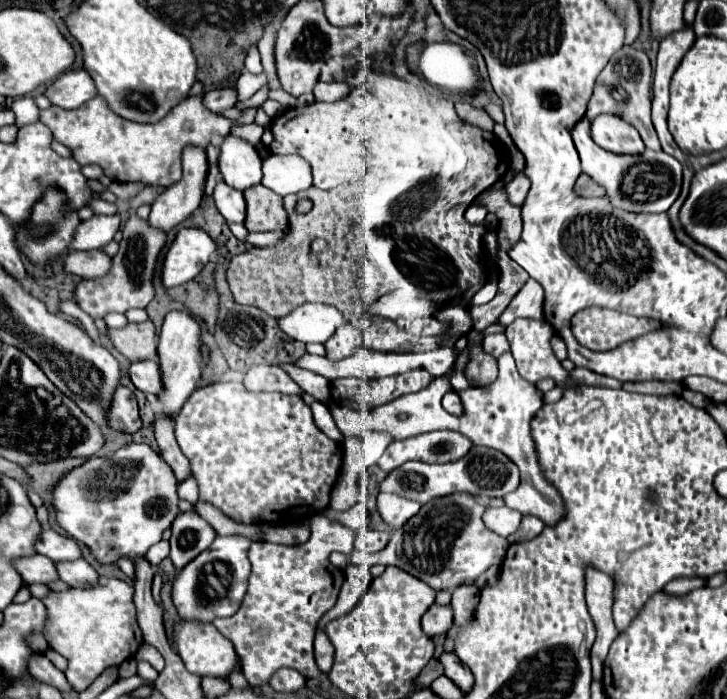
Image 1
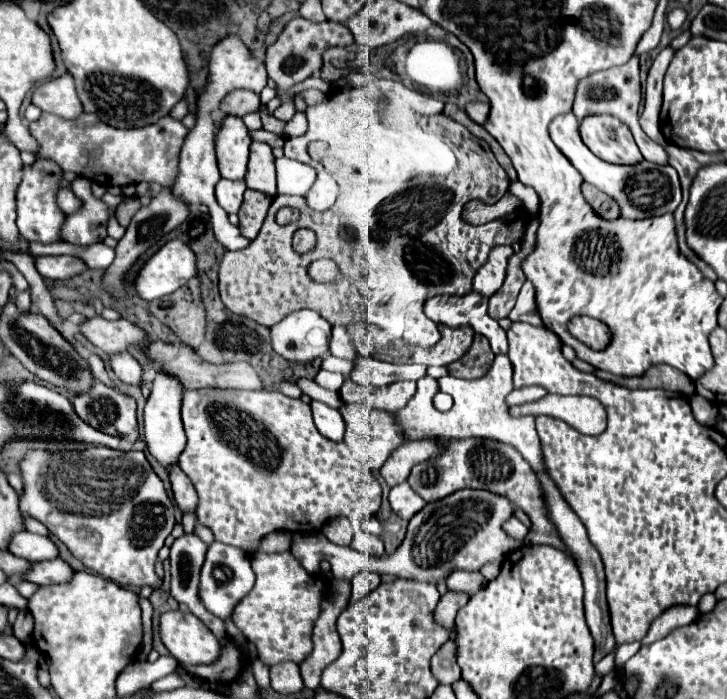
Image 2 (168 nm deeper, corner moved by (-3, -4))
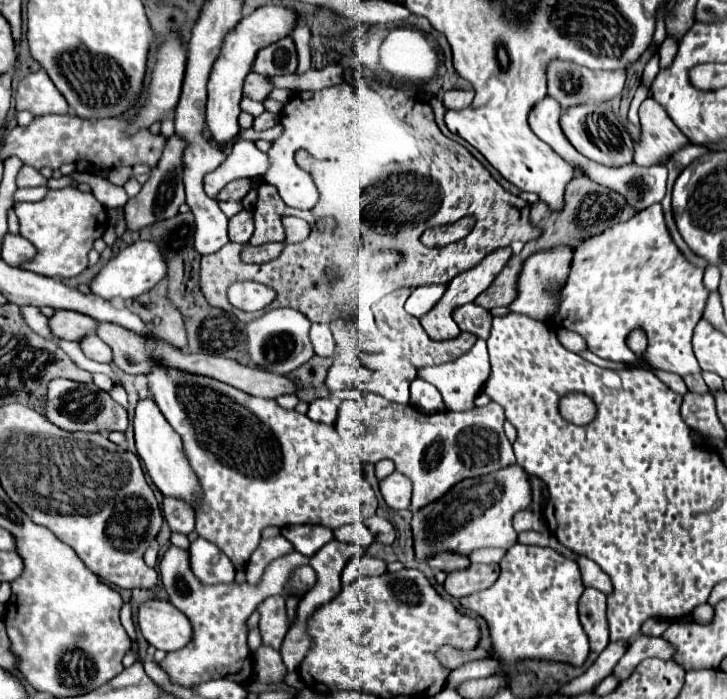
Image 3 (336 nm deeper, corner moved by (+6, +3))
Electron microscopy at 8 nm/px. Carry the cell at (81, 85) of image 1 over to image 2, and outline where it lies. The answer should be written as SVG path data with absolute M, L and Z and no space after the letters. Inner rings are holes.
M70 74L52 78L44 84L40 84L32 94L32 104L42 108L44 112L50 112L50 114L56 114L62 118L70 118L70 120L84 112Z

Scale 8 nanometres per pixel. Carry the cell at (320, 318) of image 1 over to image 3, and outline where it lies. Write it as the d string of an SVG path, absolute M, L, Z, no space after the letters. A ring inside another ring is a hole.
M271 309L265 311L259 319L253 319L245 325L247 335L247 353L255 367L265 369L275 375L287 375L293 369L307 363L315 353L309 341L309 327L311 323L303 313L295 309Z

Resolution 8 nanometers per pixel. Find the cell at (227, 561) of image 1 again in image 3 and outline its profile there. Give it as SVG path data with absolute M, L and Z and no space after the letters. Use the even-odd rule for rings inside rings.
M203 537L191 543L189 563L195 577L205 585L235 581L235 567L231 565L231 559L225 553L221 553L221 549L215 543Z

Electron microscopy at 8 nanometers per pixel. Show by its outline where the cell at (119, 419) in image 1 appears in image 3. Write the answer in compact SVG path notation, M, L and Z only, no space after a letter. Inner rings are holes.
M53 379L47 385L45 417L57 427L67 429L67 431L109 433L109 431L125 431L129 425L127 411L119 403L115 403L109 393L97 387L91 387L87 383L75 383L69 379Z

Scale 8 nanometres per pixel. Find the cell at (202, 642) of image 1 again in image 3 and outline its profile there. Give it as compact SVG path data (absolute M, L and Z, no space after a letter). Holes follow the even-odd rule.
M149 599L141 603L137 611L137 625L143 637L161 651L177 651L187 641L191 641L191 623L189 619L175 609L169 601Z

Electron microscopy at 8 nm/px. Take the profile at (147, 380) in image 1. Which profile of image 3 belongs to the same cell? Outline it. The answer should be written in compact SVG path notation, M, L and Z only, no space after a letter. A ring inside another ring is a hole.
M95 333L85 335L79 341L79 345L81 345L81 351L85 353L85 357L99 361L99 363L111 363L111 349L103 341L99 341L99 337L95 337Z

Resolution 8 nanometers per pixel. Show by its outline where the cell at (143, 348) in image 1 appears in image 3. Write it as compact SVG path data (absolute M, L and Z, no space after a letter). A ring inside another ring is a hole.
M55 311L49 317L49 329L55 337L65 339L65 341L79 341L83 339L87 333L91 333L95 329L97 321L83 315L83 313L75 313L75 311Z

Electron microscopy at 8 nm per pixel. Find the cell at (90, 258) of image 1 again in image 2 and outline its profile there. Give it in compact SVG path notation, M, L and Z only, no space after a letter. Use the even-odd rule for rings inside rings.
M40 256L36 258L36 270L44 278L66 280L88 270L86 262L76 256Z

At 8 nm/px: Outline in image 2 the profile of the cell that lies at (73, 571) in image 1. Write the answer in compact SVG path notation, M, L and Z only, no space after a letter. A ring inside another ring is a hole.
M62 558L48 560L48 562L36 562L36 564L32 564L32 572L28 574L28 580L36 582L40 586L64 584L64 582L72 580L72 576L74 576L72 570L74 568Z

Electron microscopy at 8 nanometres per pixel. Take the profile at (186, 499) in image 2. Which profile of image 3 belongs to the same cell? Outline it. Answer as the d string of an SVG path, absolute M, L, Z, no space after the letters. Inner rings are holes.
M165 497L163 517L165 517L171 531L189 535L195 529L195 515L187 505L183 505L183 501L179 503L179 501L171 499L171 497Z

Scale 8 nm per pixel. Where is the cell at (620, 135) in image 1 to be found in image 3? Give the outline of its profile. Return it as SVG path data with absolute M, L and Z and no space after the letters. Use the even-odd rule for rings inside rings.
M583 103L569 107L563 111L559 123L571 145L587 159L613 167L627 165L633 161L633 141L627 129L615 117L615 113L607 107L607 103Z

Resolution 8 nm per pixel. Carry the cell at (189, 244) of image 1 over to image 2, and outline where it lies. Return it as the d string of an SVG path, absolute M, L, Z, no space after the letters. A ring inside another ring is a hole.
M182 240L166 242L140 270L136 290L144 300L154 300L176 292L198 274L198 258Z

